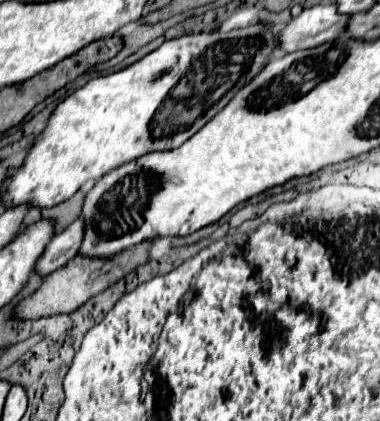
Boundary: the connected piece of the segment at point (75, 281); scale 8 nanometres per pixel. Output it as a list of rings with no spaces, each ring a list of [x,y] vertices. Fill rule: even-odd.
[[[142,241],[126,251],[122,251],[120,255],[112,255],[112,259],[100,259],[100,257],[84,257],[84,255],[76,255],[72,261],[68,261],[64,267],[52,271],[42,287],[26,297],[24,301],[20,301],[20,305],[16,307],[16,315],[20,319],[38,319],[38,317],[46,317],[46,315],[56,315],[56,313],[70,313],[72,309],[78,309],[80,305],[84,305],[90,297],[94,297],[96,293],[108,289],[112,283],[116,283],[118,279],[122,279],[124,275],[128,275],[130,271],[134,271],[136,267],[144,265],[146,261],[150,261],[150,249],[152,249],[154,241]]]

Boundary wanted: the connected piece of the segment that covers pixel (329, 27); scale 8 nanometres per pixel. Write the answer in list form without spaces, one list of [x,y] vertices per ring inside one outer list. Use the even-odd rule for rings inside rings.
[[[324,1],[304,9],[300,17],[292,19],[280,33],[280,49],[292,53],[334,41],[348,31],[350,19],[352,15],[338,13],[338,5],[334,1]]]

